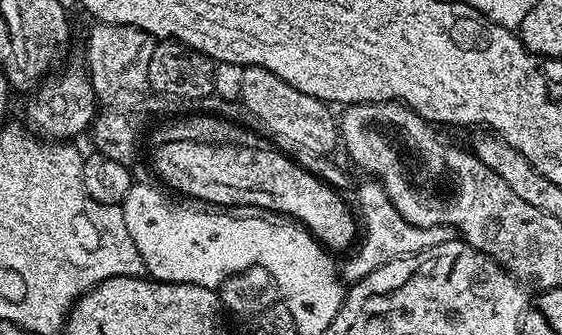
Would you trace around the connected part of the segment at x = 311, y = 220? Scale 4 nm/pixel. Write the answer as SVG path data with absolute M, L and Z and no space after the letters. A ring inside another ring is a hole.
M185 137L166 138L169 140L149 155L154 173L170 192L178 191L189 198L186 200L217 209L258 207L261 210L258 212L272 213L304 227L322 247L333 253L348 252L354 246L359 235L358 216L350 204L349 207L345 204L342 192L329 186L320 174L312 175L295 160L265 147L256 151L253 145L222 145L193 137L181 138Z

